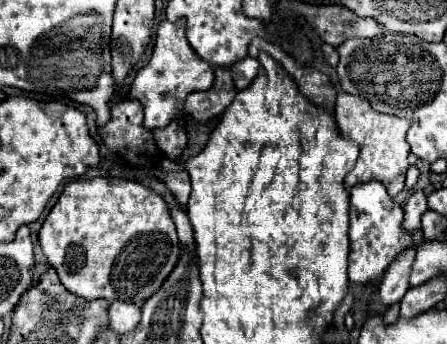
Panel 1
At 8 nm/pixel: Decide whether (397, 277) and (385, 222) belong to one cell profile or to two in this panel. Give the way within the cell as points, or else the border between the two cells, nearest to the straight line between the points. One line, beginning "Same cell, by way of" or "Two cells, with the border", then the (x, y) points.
Two cells, with the border (377, 284), (386, 273), (389, 265), (406, 248), (414, 246)

